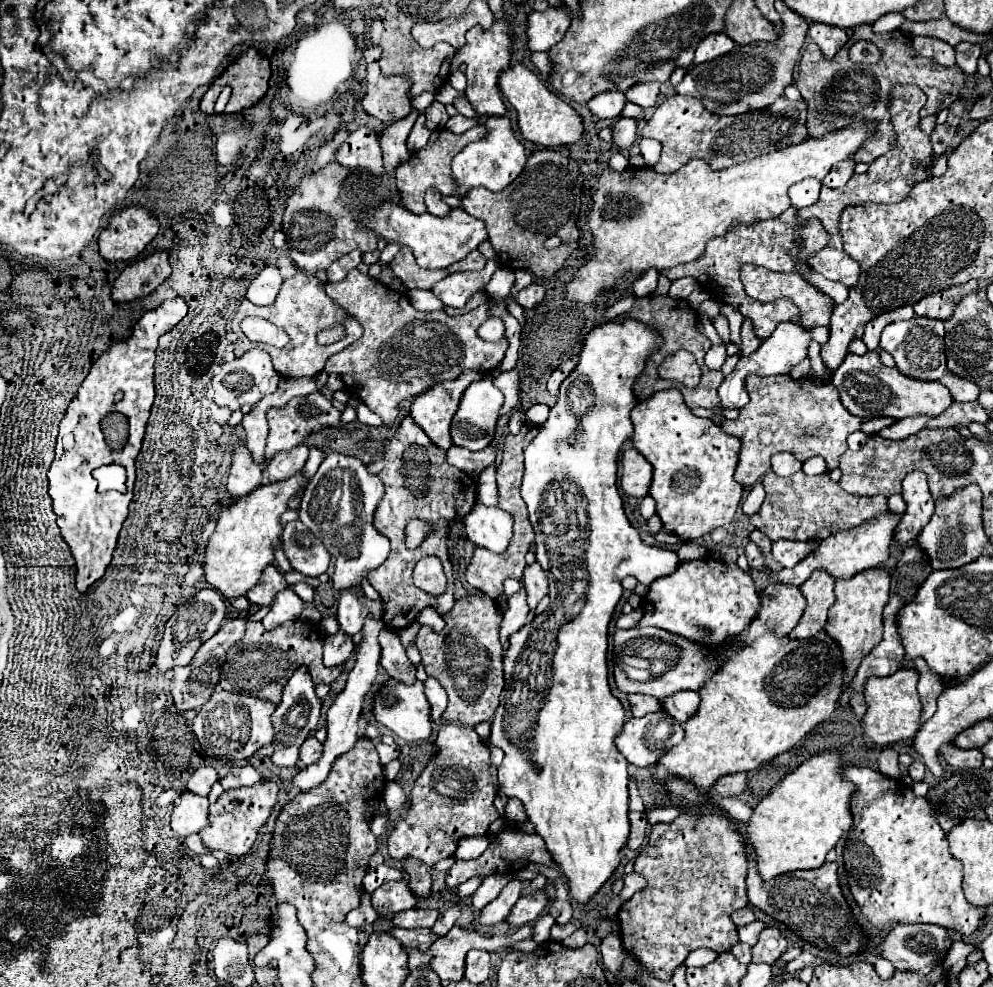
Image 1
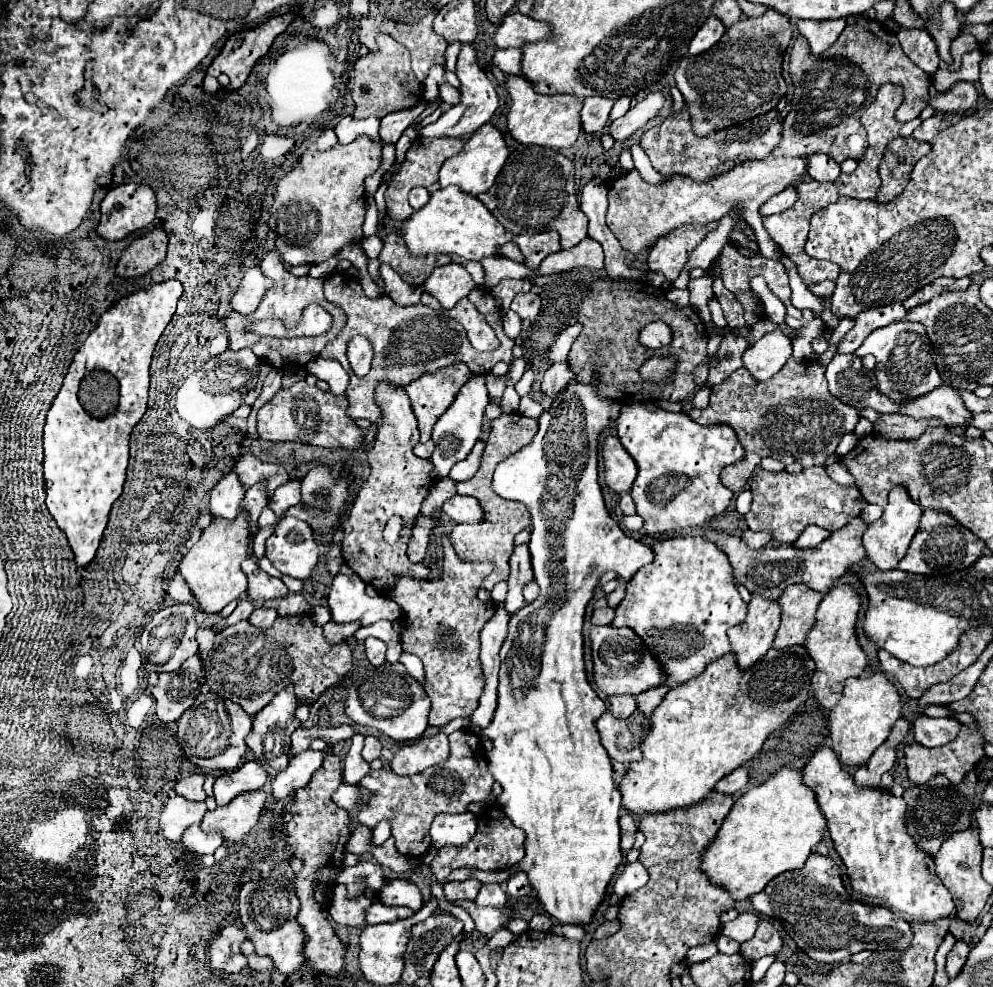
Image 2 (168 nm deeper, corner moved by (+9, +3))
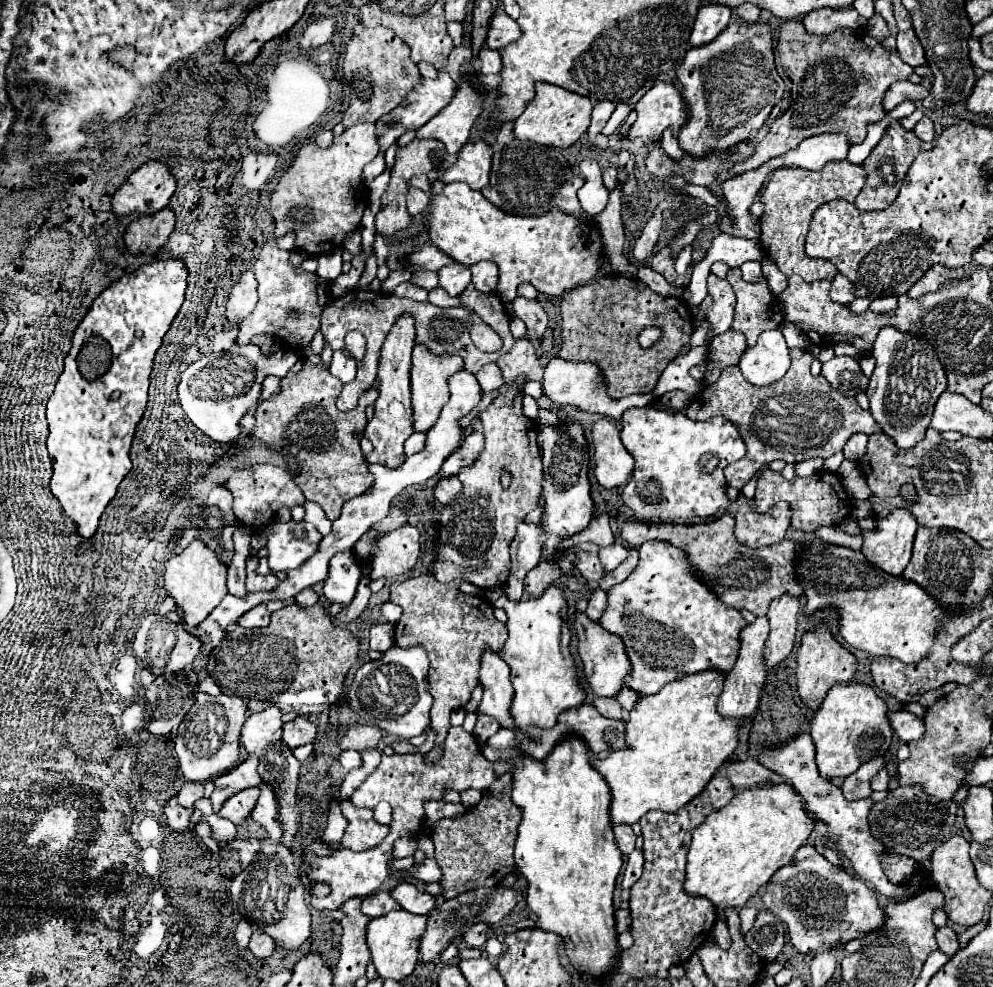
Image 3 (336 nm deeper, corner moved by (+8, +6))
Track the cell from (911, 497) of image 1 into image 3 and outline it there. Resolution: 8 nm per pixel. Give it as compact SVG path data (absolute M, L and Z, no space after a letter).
M909 509L891 511L885 519L877 519L875 529L863 531L861 553L885 573L901 575L911 559L915 531L917 521Z

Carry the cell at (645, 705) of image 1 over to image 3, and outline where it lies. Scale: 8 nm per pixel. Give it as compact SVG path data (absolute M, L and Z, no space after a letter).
M597 697L595 703L597 711L601 711L603 717L611 717L611 719L627 719L627 711L623 707L619 707L615 697Z

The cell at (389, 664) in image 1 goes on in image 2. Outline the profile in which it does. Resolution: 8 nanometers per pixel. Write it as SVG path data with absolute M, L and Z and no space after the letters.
M366 638L366 656L370 660L372 666L382 666L382 662L386 660L386 644L378 638Z

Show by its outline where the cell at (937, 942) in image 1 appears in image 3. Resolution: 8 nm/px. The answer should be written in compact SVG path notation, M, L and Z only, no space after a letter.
M803 845L795 853L793 863L781 867L771 877L761 899L771 913L787 923L791 943L803 955L815 953L821 947L833 947L833 943L845 945L847 941L861 939L863 935L859 933L877 931L881 921L885 921L885 911L875 891L845 869L829 863L811 845Z

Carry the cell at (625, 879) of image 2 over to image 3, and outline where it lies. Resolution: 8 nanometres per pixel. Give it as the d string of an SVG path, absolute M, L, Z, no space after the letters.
M637 849L629 855L627 867L623 871L623 889L631 889L633 883L641 877L641 873L643 873L643 861L645 861L643 853L637 851Z

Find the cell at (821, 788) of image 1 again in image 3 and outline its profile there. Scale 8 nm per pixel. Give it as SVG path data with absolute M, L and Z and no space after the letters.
M789 783L763 785L739 791L729 805L709 815L705 823L693 831L693 841L687 855L685 891L689 895L707 897L717 909L727 909L727 907L741 909L747 903L747 899L753 897L773 877L777 869L791 863L795 851L807 843L813 829L815 821L809 817L805 809L805 801Z

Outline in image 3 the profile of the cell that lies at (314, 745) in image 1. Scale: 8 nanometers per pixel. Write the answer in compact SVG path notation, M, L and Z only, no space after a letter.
M297 717L291 723L283 725L283 741L295 749L299 745L307 745L307 743L315 743L317 741L317 727L305 719L305 717Z

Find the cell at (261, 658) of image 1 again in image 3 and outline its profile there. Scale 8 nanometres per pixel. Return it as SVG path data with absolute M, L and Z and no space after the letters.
M321 601L313 607L301 607L297 603L291 603L275 611L271 615L271 623L263 629L243 629L237 623L229 627L221 645L211 651L207 671L225 695L239 697L251 713L257 713L269 705L277 705L283 713L293 711L297 715L309 715L329 709L329 705L333 705L339 699L345 675L357 661L357 653L357 637L345 627L339 627L333 621L333 617L325 611Z

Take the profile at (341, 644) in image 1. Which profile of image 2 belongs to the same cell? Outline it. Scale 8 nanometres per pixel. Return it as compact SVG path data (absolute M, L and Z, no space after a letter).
M328 622L324 624L324 638L328 638L328 642L338 644L344 642L346 638L350 638L362 624L360 622L348 622L348 624L336 624L336 622Z

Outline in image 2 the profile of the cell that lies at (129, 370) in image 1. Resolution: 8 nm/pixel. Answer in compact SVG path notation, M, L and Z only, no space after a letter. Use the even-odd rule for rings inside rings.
M164 280L120 298L120 302L102 312L96 328L74 354L62 390L48 410L44 426L44 480L48 494L46 506L58 522L60 530L68 536L78 566L86 566L94 558L108 522L110 508L122 494L128 466L130 432L147 410L152 352L164 328L170 324L180 296L182 284L178 280ZM94 368L100 370L92 374L90 370ZM104 370L108 370L108 374ZM116 380L120 384L118 406ZM82 406L90 410L90 414L108 416L94 418Z

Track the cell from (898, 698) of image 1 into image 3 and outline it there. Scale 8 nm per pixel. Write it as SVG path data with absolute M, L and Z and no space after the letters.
M837 683L811 721L811 737L817 745L817 767L821 775L847 777L855 773L861 763L887 753L893 737L889 707L867 683Z

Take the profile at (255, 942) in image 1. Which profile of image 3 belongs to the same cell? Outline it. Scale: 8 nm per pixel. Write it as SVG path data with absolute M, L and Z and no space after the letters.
M255 931L255 933L251 935L249 949L253 951L253 955L255 955L257 959L267 959L267 957L271 957L271 953L273 953L273 949L275 949L275 943L273 943L273 939L269 939L267 935L263 935L261 931Z

